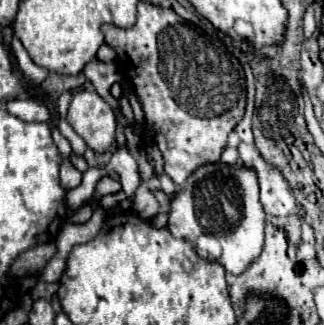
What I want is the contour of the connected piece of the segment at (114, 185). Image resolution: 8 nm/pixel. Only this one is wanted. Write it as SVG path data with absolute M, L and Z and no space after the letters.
M104 176L104 178L98 182L98 186L96 186L96 192L94 192L94 204L98 204L98 198L100 198L100 196L116 194L116 192L120 192L120 190L122 190L122 186L120 186L118 180L114 180L114 178L110 178L110 176Z

